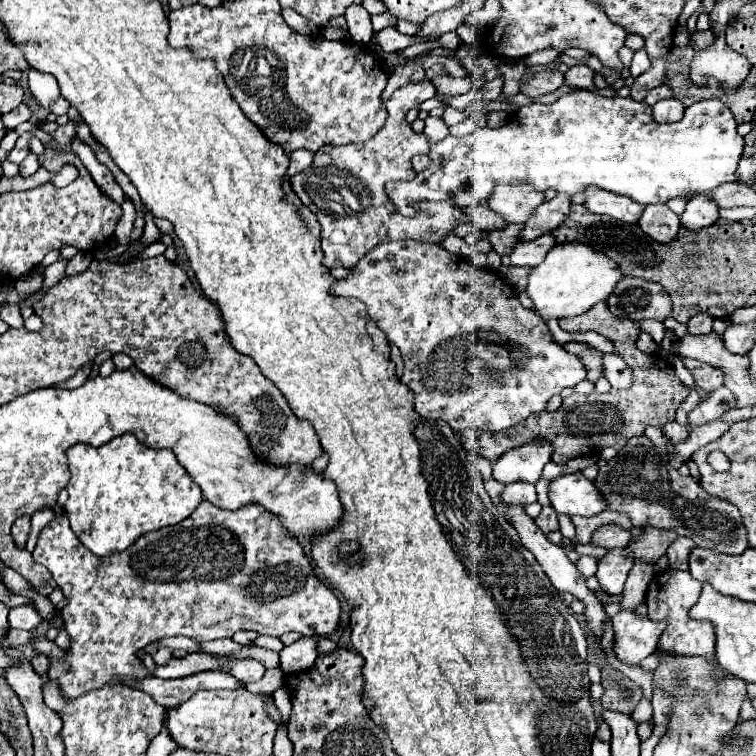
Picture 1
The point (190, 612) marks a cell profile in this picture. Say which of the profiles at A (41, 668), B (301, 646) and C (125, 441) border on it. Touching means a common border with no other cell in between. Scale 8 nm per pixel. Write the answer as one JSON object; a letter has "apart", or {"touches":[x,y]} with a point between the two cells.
{"A":{"touches":[49,665]},"B":{"touches":[310,635]},"C":{"touches":[130,544]}}

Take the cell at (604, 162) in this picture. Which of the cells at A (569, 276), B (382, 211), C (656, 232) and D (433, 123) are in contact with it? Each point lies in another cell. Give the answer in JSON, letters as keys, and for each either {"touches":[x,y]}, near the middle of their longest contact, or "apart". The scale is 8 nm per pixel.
{"A":"apart","B":{"touches":[418,204]},"C":{"touches":[655,203]},"D":{"touches":[440,140]}}

